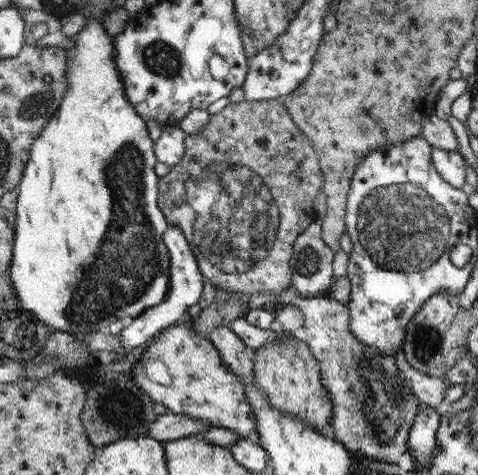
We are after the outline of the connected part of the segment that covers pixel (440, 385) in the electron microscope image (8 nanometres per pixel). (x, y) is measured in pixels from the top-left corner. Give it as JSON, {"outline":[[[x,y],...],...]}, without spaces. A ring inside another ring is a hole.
{"outline":[[[402,352],[395,356],[395,360],[397,368],[403,376],[402,380],[412,392],[417,394],[417,397],[421,400],[421,406],[439,408],[446,391],[450,388],[450,385],[446,382],[447,378],[444,376],[430,377],[413,369]]]}

